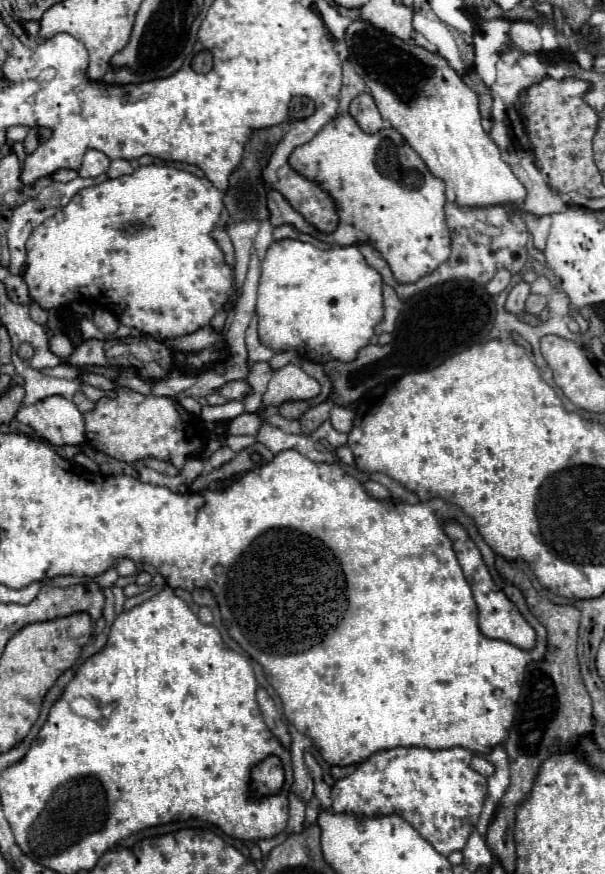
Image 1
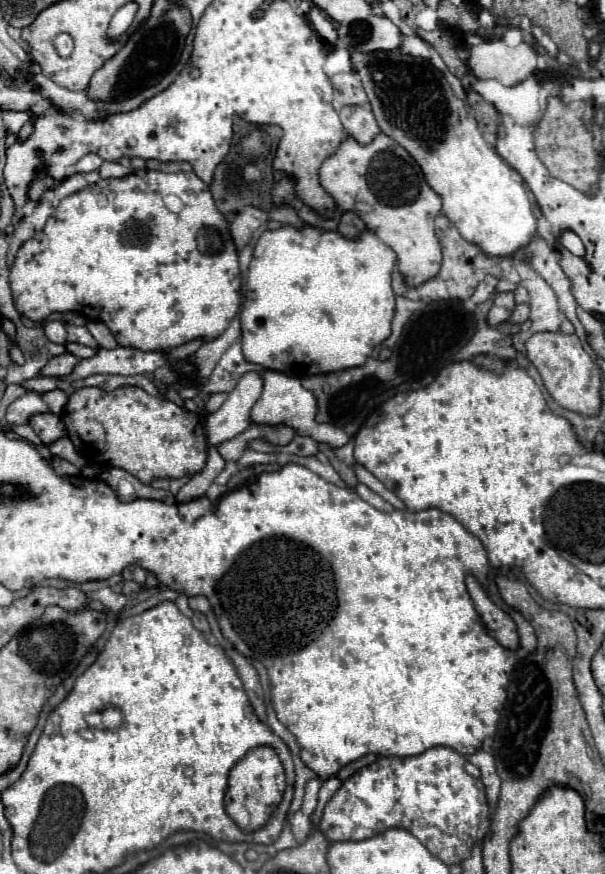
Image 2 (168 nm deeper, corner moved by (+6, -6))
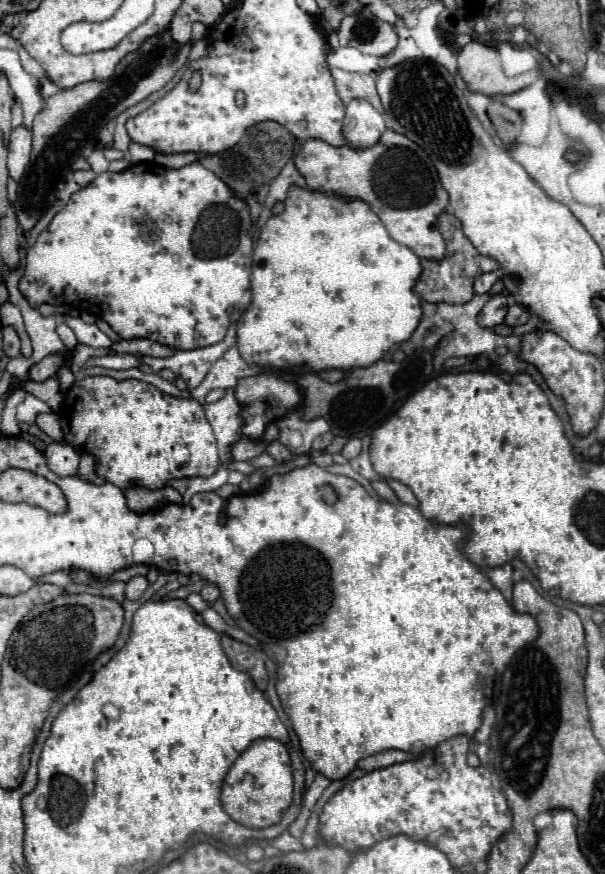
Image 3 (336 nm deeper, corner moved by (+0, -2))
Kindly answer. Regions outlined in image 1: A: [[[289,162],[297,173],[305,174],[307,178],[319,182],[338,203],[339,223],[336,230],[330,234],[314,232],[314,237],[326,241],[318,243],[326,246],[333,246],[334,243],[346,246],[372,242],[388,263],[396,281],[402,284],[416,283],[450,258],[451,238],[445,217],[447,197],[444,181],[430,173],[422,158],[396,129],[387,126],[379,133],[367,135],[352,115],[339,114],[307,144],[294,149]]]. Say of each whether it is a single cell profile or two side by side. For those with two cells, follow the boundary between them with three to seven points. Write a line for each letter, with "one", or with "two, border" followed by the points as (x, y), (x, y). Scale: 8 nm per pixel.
A: one

